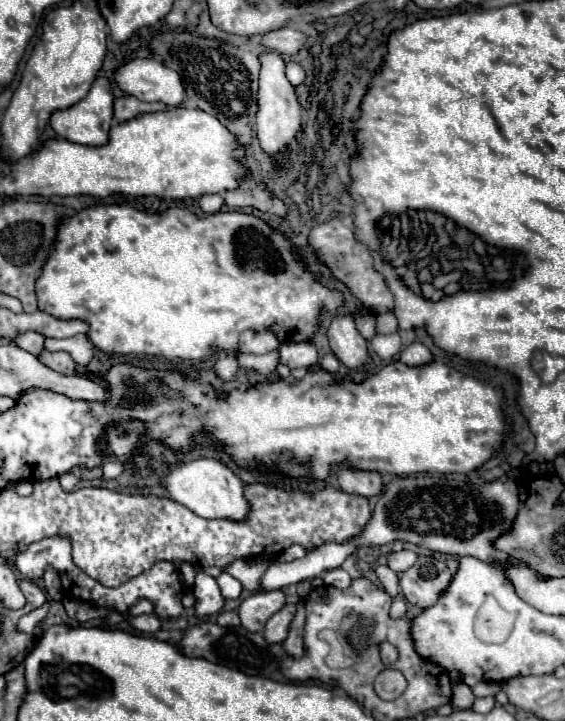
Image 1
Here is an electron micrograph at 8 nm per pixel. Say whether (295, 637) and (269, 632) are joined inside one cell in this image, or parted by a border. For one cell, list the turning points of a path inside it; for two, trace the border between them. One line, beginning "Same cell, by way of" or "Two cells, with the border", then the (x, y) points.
Two cells, with the border (282, 644), (285, 641), (285, 638), (287, 638), (288, 636), (289, 626), (291, 625), (293, 618), (295, 617), (296, 605)

